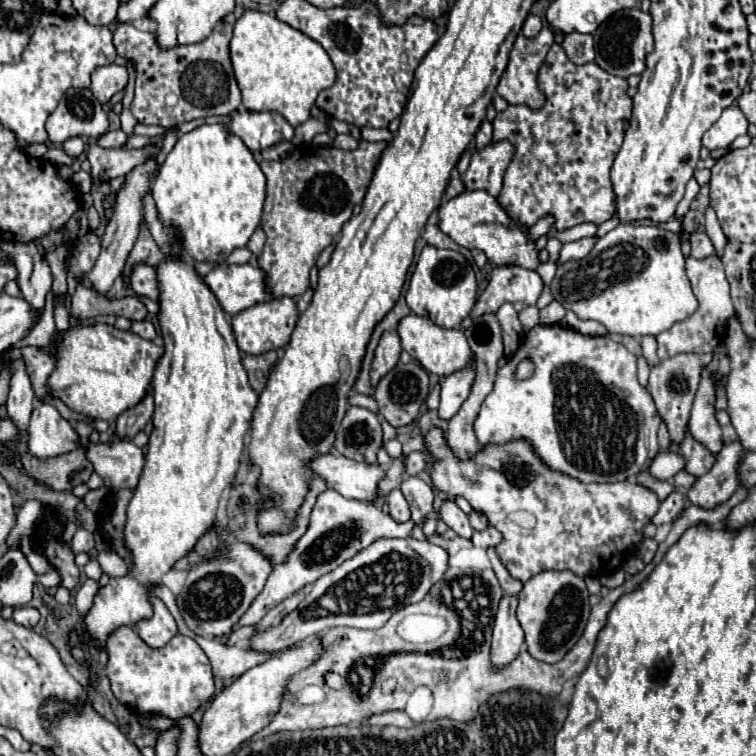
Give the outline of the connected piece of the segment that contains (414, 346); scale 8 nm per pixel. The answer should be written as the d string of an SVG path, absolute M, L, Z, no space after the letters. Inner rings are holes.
M408 315L400 321L398 335L400 335L402 347L414 359L418 359L420 365L428 373L434 373L438 377L448 377L454 371L462 371L462 367L468 367L470 363L474 363L474 353L468 345L464 331L460 331L460 329L444 329L444 327L434 325L430 319L424 319L424 317L418 317L418 315Z

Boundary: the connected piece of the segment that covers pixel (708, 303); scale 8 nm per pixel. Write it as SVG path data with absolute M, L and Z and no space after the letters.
M692 255L686 257L686 275L692 283L692 291L698 299L698 309L684 321L674 323L668 331L662 331L658 341L658 357L668 359L676 353L710 353L714 351L722 339L724 339L724 325L726 319L734 315L732 299L730 299L730 287L724 275L724 267L718 255L710 255L706 259L694 259Z

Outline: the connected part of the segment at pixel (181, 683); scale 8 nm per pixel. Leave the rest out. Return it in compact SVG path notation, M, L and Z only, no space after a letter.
M120 627L108 639L106 677L112 683L114 697L142 717L160 715L172 721L194 715L194 711L214 695L214 677L210 661L200 645L184 635L176 635L162 649L150 649L132 629Z

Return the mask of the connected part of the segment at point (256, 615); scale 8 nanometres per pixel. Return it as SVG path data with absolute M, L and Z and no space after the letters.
M328 489L324 491L312 511L310 517L310 527L304 533L304 537L296 543L294 551L290 553L288 561L282 565L276 565L274 571L270 573L262 593L252 601L248 611L240 617L238 625L256 625L272 607L276 607L282 599L294 595L298 589L304 585L314 583L322 575L334 571L340 567L346 559L352 559L358 551L366 549L370 543L378 539L390 539L390 537L408 537L412 531L414 523L396 523L390 515L382 513L374 503L366 501L352 501L342 497L338 491Z

